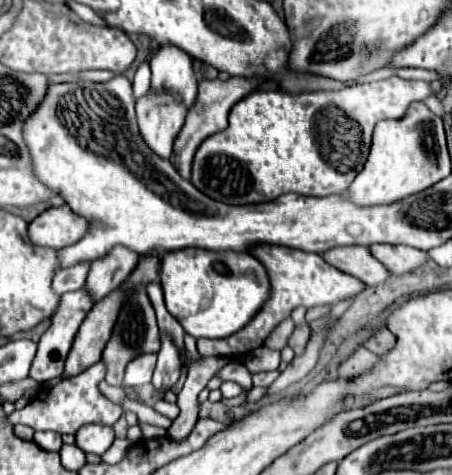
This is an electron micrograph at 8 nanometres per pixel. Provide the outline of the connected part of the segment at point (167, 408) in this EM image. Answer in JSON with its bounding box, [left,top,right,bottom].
[153,400,179,420]

